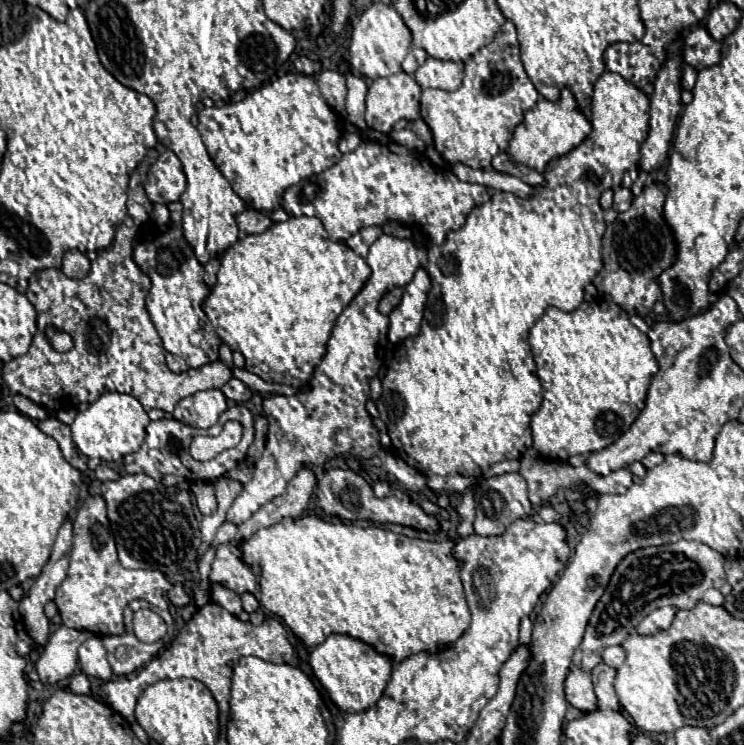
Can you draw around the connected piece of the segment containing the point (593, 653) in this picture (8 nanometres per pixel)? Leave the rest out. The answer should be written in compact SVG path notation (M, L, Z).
M677 541L661 547L645 547L629 553L615 569L603 597L599 599L583 643L583 663L581 669L591 671L601 663L601 651L609 645L621 645L631 633L635 633L637 625L643 617L647 617L653 609L673 605L677 609L691 609L701 601L703 593L711 587L721 587L725 583L723 555L713 551L711 547L697 541Z

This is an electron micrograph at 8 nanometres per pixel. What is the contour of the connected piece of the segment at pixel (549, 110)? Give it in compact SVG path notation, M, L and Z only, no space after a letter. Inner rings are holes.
M563 89L561 97L557 101L549 101L549 99L539 99L537 105L529 111L523 113L523 121L521 125L517 125L517 129L513 129L513 137L509 141L509 149L507 153L519 161L525 163L531 169L537 169L539 173L545 169L545 165L559 155L569 153L571 149L575 149L591 131L591 123L589 119L579 111L577 101L571 93L571 89Z

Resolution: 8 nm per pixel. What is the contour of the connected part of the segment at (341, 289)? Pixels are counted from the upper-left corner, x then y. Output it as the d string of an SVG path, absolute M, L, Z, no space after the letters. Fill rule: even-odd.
M289 217L283 223L273 223L259 235L239 237L239 241L223 253L217 283L201 307L222 342L227 346L230 343L233 351L243 353L247 371L265 381L285 383L299 389L313 377L315 367L325 355L337 317L361 291L369 275L371 269L365 259L347 245L331 241L317 217Z

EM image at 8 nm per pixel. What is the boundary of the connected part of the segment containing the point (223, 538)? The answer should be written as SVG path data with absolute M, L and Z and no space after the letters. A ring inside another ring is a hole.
M225 521L225 523L219 527L217 535L215 535L215 541L213 541L213 545L211 545L211 551L213 551L217 545L221 545L221 543L231 543L231 541L235 539L235 535L237 535L237 525L231 523L231 521Z

